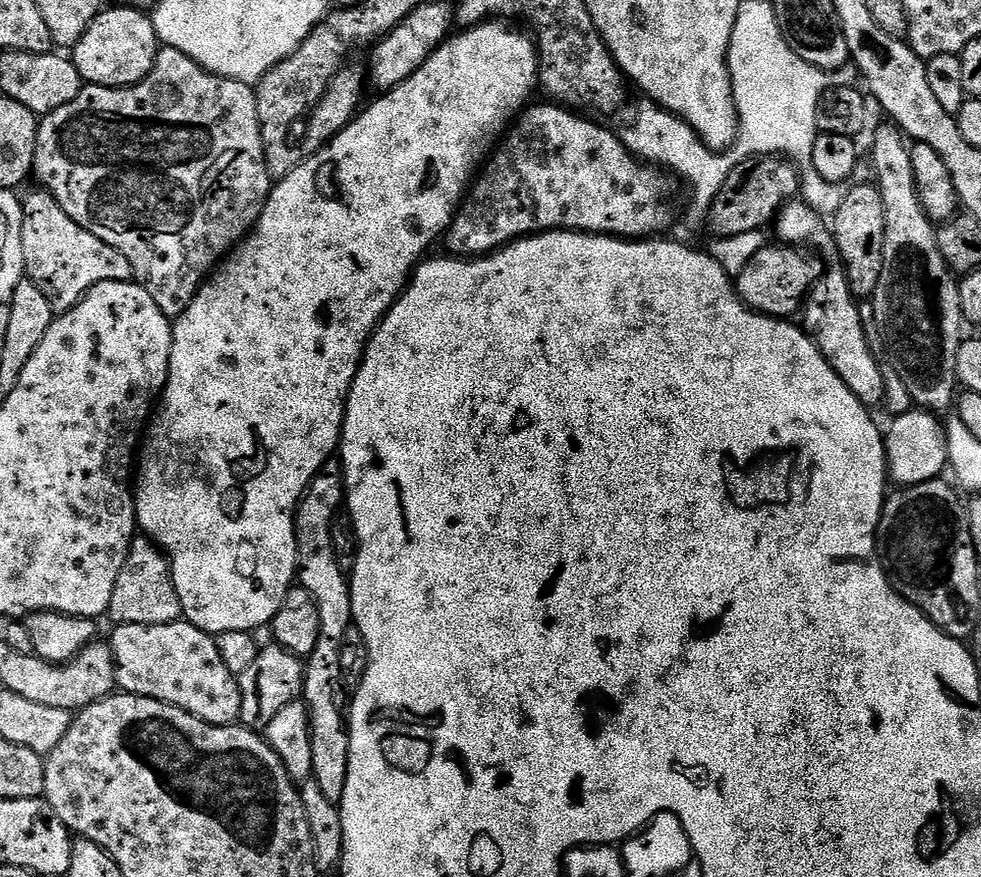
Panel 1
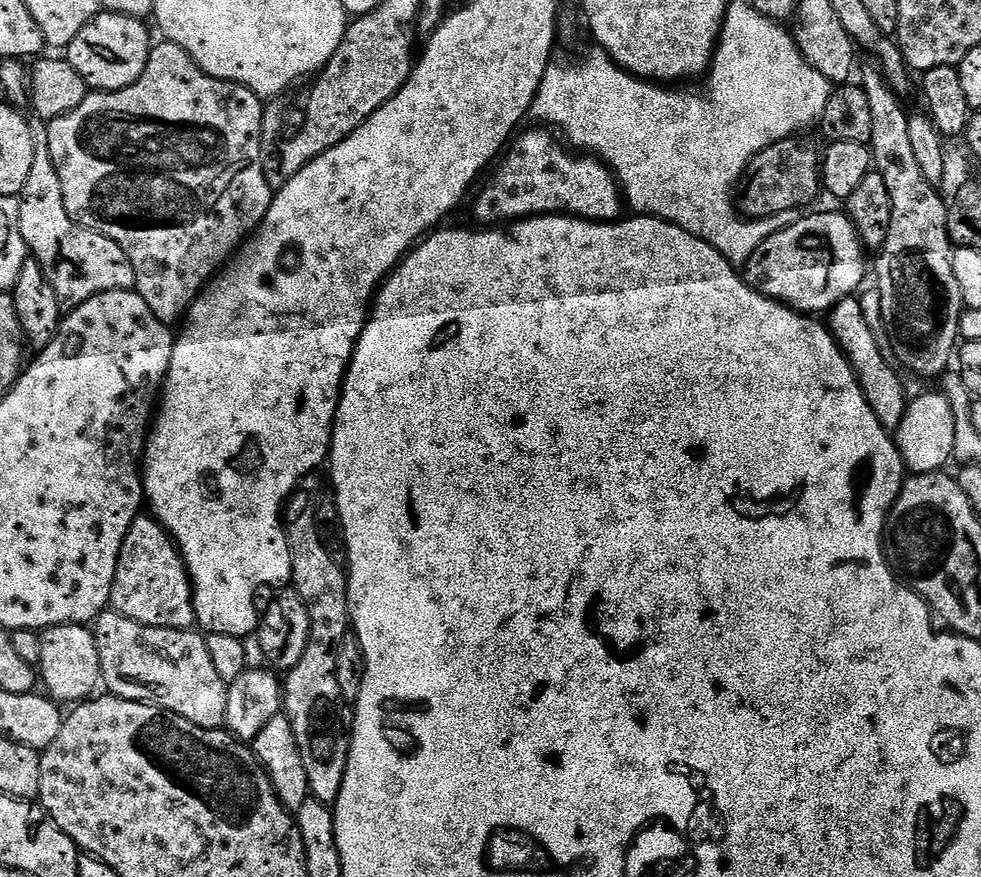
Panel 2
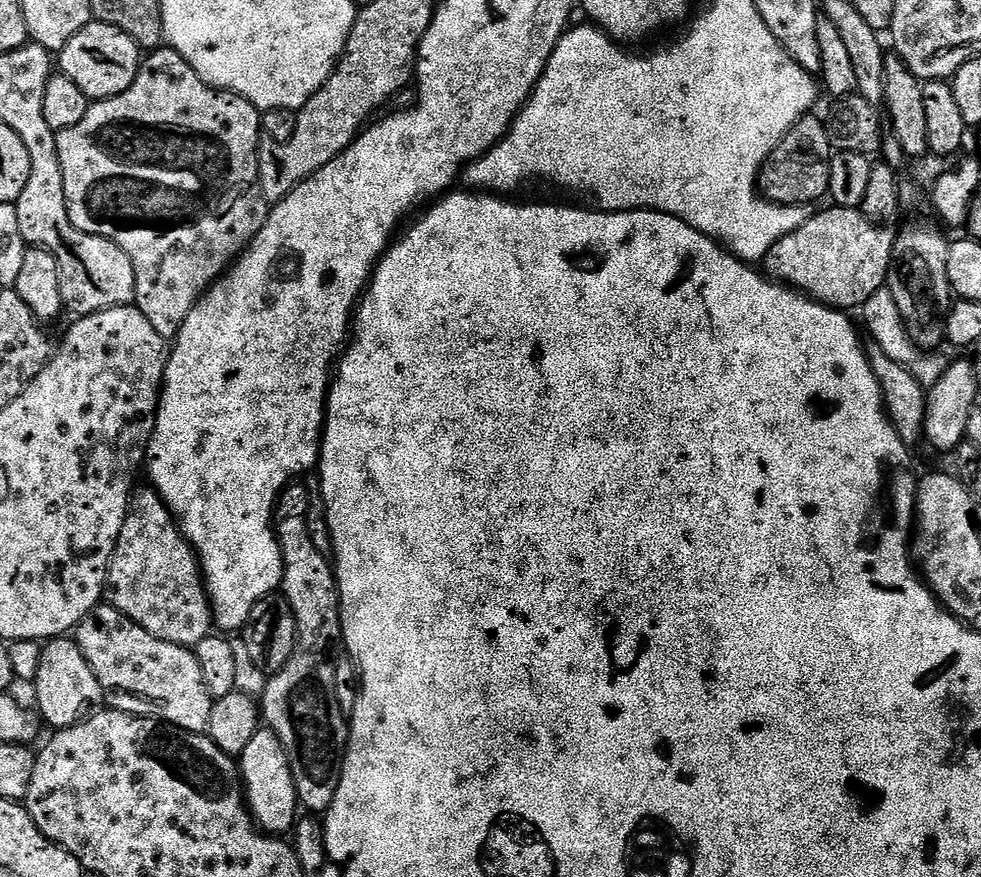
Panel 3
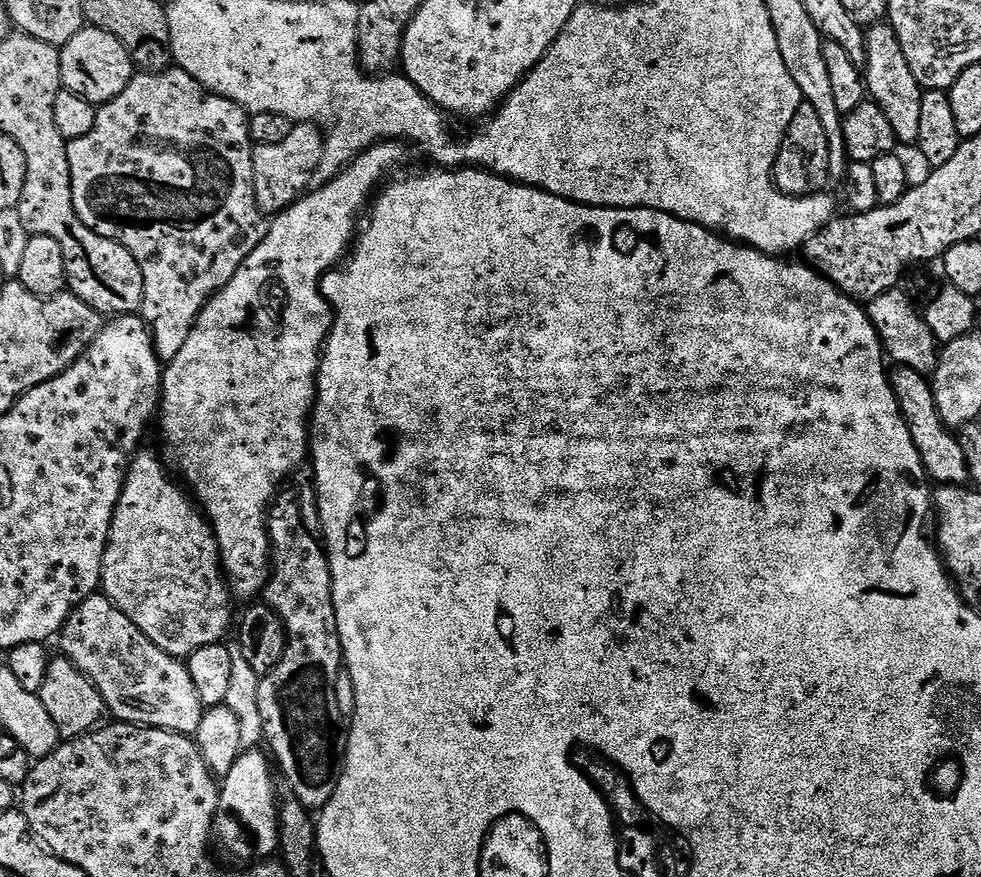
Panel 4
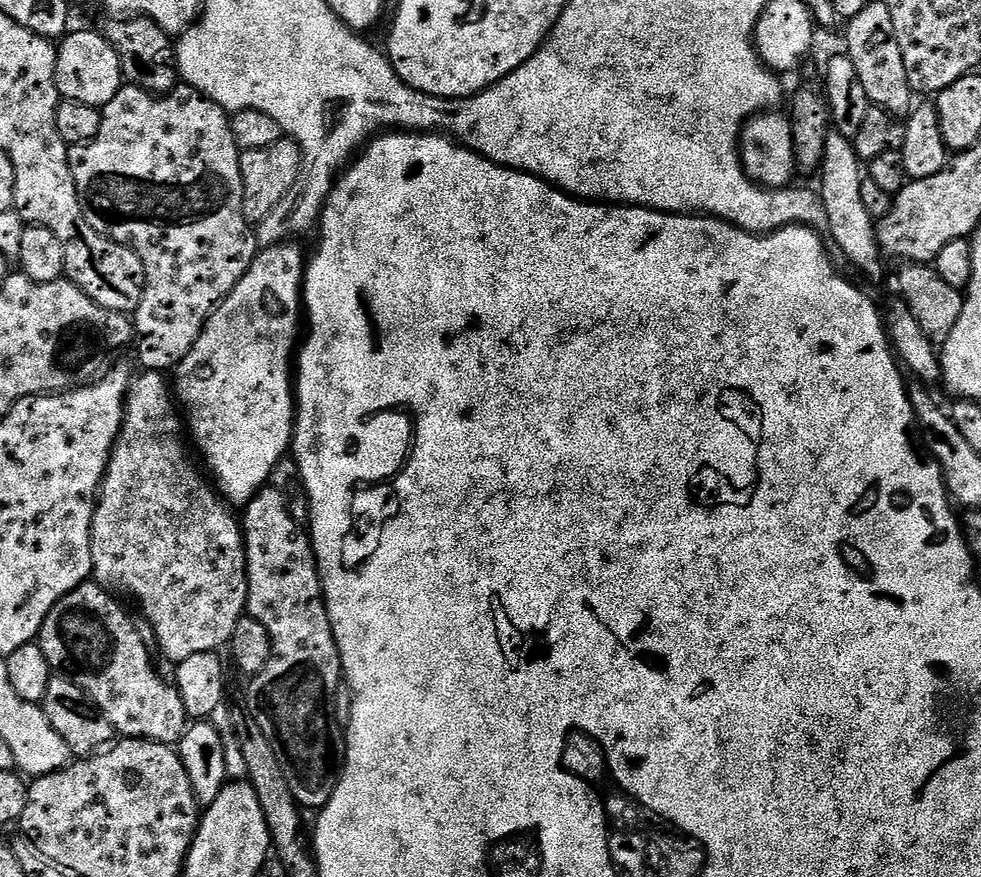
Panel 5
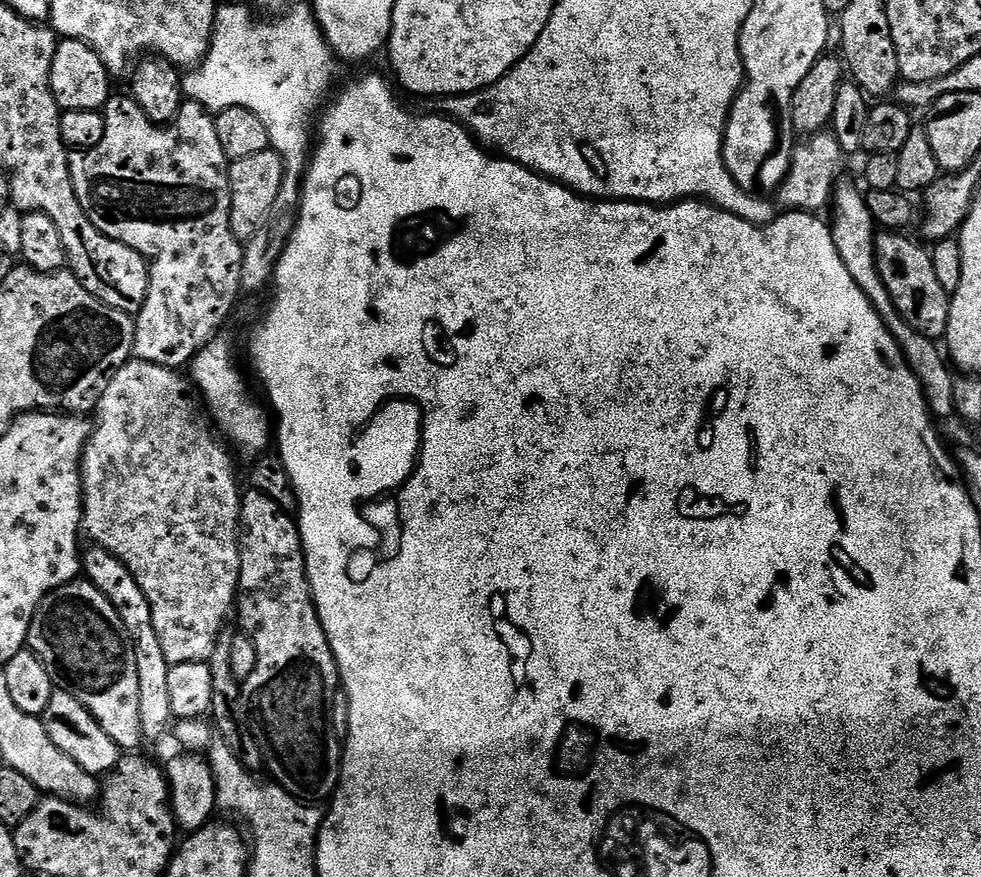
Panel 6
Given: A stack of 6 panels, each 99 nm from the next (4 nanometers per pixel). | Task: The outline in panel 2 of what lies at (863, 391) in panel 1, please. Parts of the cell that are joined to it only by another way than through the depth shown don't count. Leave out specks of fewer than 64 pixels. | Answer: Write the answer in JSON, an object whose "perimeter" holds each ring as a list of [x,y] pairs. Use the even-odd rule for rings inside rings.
{"perimeter":[[[849,298],[838,302],[830,313],[830,319],[832,319],[832,324],[830,323],[832,336],[836,340],[836,345],[844,351],[844,357],[850,362],[870,410],[874,410],[878,422],[882,422],[886,431],[895,434],[906,414],[910,399],[908,393],[904,391],[901,373],[894,367],[893,361],[889,359],[886,352],[884,357],[884,352],[880,349],[883,348],[882,341],[874,338],[874,333],[870,331],[866,317],[862,314],[859,299]]]}

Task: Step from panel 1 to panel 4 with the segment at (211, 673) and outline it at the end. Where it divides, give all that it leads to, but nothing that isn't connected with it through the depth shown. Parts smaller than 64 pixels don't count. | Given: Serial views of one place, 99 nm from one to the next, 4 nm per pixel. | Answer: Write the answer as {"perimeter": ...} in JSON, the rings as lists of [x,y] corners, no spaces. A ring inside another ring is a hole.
{"perimeter":[[[107,595],[87,596],[60,627],[59,640],[59,651],[98,690],[104,699],[105,709],[111,715],[113,712],[117,721],[146,728],[161,728],[167,732],[181,732],[183,736],[192,736],[198,730],[198,722],[202,722],[206,709],[198,698],[198,692],[194,690],[187,663],[154,646],[140,625],[126,618],[126,614],[122,614],[122,610],[118,610]]]}

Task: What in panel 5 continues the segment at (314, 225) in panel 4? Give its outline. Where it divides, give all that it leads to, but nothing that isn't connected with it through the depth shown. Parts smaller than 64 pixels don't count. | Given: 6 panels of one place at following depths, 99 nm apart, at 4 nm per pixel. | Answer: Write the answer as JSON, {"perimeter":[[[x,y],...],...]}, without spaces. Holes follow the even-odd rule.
{"perimeter":[[[296,242],[280,244],[272,249],[265,249],[256,255],[250,270],[246,270],[246,274],[240,279],[238,286],[234,286],[234,290],[230,290],[228,297],[213,310],[211,316],[204,324],[204,329],[198,338],[198,342],[194,342],[190,354],[186,354],[184,361],[174,370],[174,377],[176,376],[176,384],[174,380],[174,396],[182,405],[182,412],[186,417],[186,428],[190,433],[191,443],[194,445],[194,448],[194,443],[196,443],[197,450],[208,459],[209,469],[207,468],[207,471],[209,473],[212,471],[216,475],[214,484],[218,489],[219,495],[232,506],[237,506],[236,504],[247,506],[256,497],[256,493],[271,481],[274,466],[278,466],[278,462],[289,455],[292,447],[292,430],[296,426],[294,353],[297,351],[298,341],[302,336],[302,293],[304,291],[304,270],[306,267],[306,252],[304,256],[303,250],[298,245],[299,243]]]}

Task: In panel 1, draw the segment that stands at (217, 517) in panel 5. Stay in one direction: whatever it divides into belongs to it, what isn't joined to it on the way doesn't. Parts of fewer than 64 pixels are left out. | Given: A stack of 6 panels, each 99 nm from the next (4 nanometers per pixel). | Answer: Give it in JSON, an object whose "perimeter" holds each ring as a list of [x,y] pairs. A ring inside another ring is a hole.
{"perimeter":[[[133,539],[122,574],[118,574],[118,582],[114,582],[114,598],[110,598],[107,615],[113,616],[116,624],[173,624],[181,619],[180,599],[174,586],[172,567],[168,565],[167,556],[151,540]]]}

